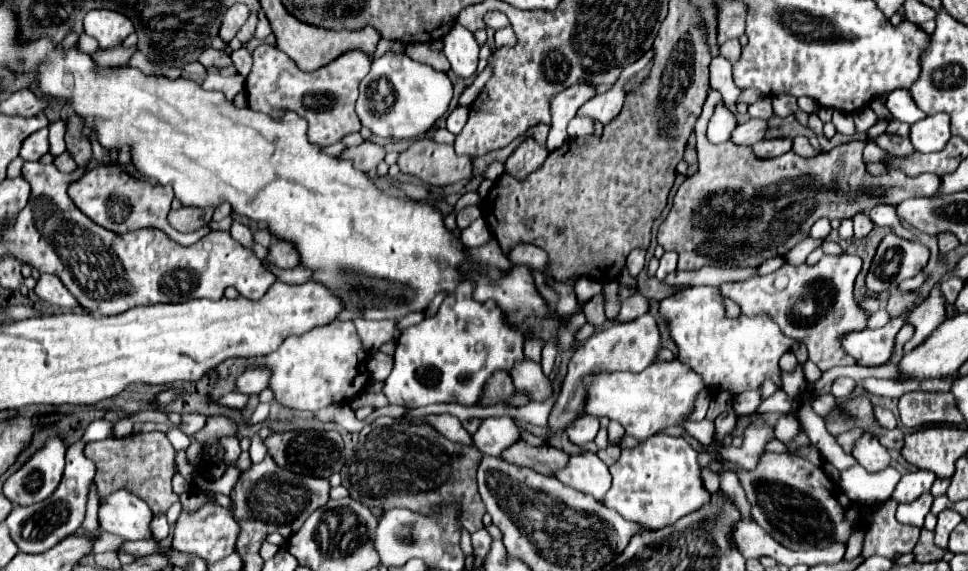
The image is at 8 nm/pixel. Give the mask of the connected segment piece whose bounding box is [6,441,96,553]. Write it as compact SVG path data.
M84 441L72 443L66 451L64 477L56 487L56 491L40 503L16 505L6 517L6 525L18 549L24 553L44 553L52 549L56 543L60 543L62 539L74 535L84 521L88 493L90 493L90 485L94 483L94 475L96 475L96 465L94 461L84 457Z

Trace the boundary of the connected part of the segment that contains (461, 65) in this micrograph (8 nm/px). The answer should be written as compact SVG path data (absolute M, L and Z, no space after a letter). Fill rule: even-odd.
M456 23L450 29L450 35L446 35L444 39L444 55L448 57L452 71L458 77L468 79L476 73L478 51L480 51L480 45L476 43L474 33L462 27L460 23Z

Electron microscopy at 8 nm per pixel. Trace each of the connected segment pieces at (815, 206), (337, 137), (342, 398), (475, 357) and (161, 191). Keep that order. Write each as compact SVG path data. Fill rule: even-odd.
M710 91L704 111L700 113L700 119L696 123L696 149L698 149L698 173L690 175L678 189L674 197L674 205L664 219L664 223L658 229L658 243L666 251L678 253L678 269L700 269L704 265L718 265L718 259L730 259L730 267L754 267L762 261L790 251L798 241L808 237L808 231L812 223L820 217L826 219L844 219L852 217L856 213L870 211L878 203L890 203L898 205L906 199L916 197L930 197L938 191L940 177L936 175L918 175L918 177L906 177L898 171L892 171L884 177L872 177L866 171L866 164L862 161L862 151L866 143L850 141L844 145L836 145L830 151L820 151L814 157L798 157L794 151L778 157L778 159L758 159L750 147L736 145L736 143L724 143L724 145L712 145L706 139L706 127L710 121L710 115L721 101L718 91Z
M262 43L254 49L252 61L252 71L246 77L246 93L248 105L256 111L268 115L278 115L284 109L296 111L310 123L310 141L322 145L332 145L336 141L342 141L346 135L362 129L354 105L358 99L358 85L362 77L370 71L372 59L368 53L352 49L316 71L302 73L298 65L280 49Z
M332 321L314 327L308 335L292 335L278 351L258 357L254 367L256 365L268 365L274 371L270 379L274 397L282 405L302 411L318 411L332 403L346 403L366 385L366 351L362 349L352 321Z
M462 283L454 295L448 295L440 305L438 313L430 319L424 319L420 325L406 329L396 345L394 353L394 371L384 381L384 395L390 405L402 407L424 407L432 403L460 403L472 407L482 399L486 381L496 371L512 373L514 365L524 359L524 339L516 331L506 327L506 317L494 301L478 303L470 297L470 283Z
M107 163L106 165L94 165L90 167L76 183L70 185L68 189L68 195L70 199L74 201L74 205L86 215L90 217L96 225L102 225L110 231L116 231L116 233L126 233L126 231L134 231L134 229L142 229L142 227L158 227L162 231L166 231L166 235L170 235L170 239L178 241L178 243L184 243L184 245L192 245L196 243L200 237L204 237L210 229L208 227L202 227L198 231L192 231L192 233L180 233L176 231L170 223L168 223L168 213L170 213L170 203L172 203L172 187L164 187L164 185L154 185L154 183L148 183L148 181L140 181L140 179L134 179L130 175L126 175L120 168L120 164ZM112 197L120 197L124 199L124 203L130 207L130 213L128 217L122 221L122 223L116 223L110 213L108 213L108 203Z

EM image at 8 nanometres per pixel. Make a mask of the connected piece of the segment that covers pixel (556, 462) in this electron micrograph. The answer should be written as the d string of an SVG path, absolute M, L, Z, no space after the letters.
M518 441L514 447L508 447L508 451L502 453L502 459L510 461L510 463L518 463L522 467L530 467L542 475L552 477L554 471L564 469L568 465L570 455L564 453L562 449L556 449L550 445L530 447L524 441Z

